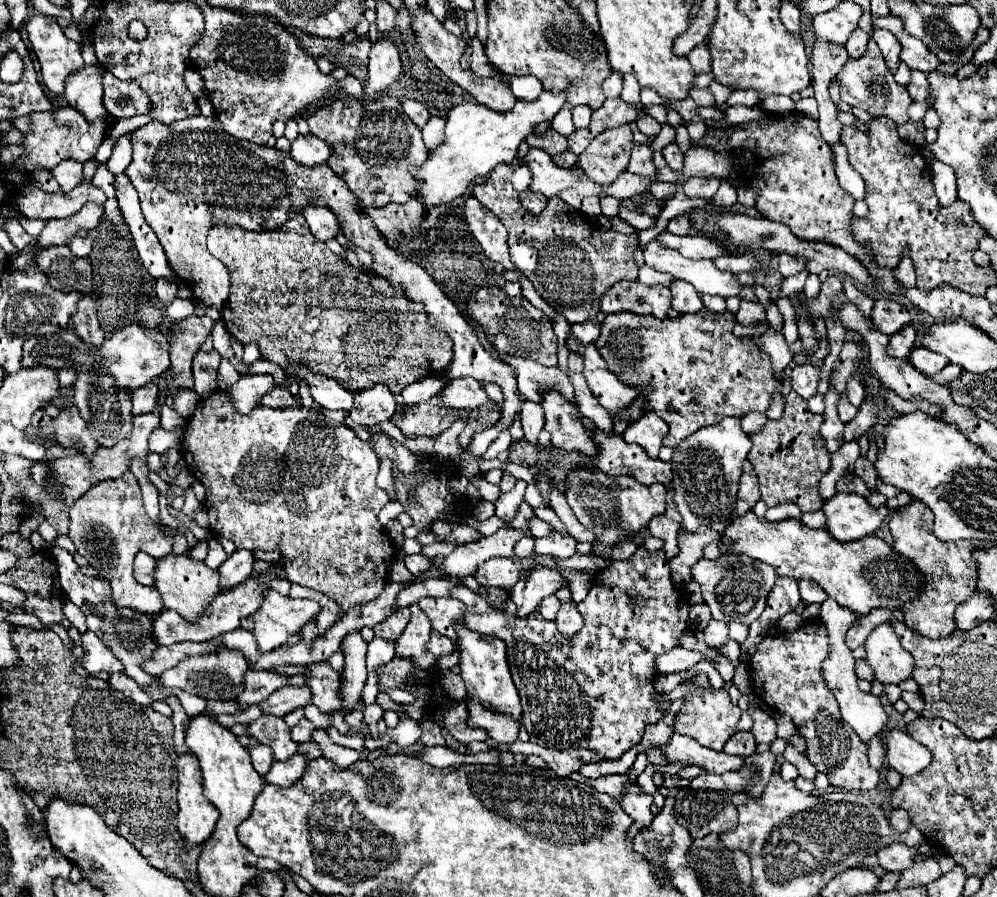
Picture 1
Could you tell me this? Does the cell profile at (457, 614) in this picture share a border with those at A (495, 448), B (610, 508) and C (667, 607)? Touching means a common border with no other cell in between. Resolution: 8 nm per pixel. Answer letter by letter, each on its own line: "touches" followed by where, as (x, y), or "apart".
A: apart
B: apart
C: touches (464, 606)

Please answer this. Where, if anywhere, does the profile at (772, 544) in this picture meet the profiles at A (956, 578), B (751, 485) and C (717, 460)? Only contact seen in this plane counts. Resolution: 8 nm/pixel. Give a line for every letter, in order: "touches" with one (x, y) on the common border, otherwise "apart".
A: touches (917, 569)
B: touches (744, 513)
C: touches (729, 524)

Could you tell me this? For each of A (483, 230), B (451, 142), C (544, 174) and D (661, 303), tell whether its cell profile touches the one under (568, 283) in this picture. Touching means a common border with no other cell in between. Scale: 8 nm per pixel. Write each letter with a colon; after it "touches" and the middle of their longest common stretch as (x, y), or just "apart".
A: touches (503, 225)
B: touches (498, 165)
C: touches (563, 201)
D: touches (610, 287)

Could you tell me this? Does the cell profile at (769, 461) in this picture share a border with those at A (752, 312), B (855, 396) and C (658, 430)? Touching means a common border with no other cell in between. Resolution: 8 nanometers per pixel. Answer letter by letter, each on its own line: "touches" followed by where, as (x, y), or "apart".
A: apart
B: apart
C: apart

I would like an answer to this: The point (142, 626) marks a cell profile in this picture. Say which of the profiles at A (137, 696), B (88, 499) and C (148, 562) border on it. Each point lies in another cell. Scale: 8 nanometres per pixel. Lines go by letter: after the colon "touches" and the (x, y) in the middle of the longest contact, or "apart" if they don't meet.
A: touches (133, 679)
B: touches (115, 603)
C: apart

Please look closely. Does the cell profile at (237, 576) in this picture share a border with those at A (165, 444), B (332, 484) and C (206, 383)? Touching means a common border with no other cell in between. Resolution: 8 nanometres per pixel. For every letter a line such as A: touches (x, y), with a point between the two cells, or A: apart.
A: apart
B: touches (245, 548)
C: apart

